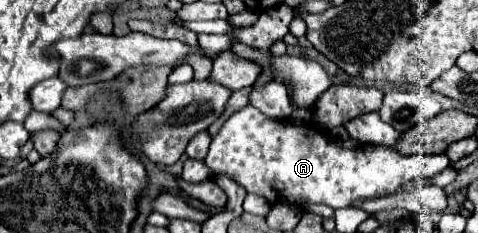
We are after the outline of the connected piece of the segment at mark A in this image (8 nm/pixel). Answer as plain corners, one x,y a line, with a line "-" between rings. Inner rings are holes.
245,106
229,116
229,120
221,126
217,136
211,140
209,152
205,156
205,166
211,170
211,176
229,176
235,184
243,186
247,194
257,194
265,198
269,204
325,204
333,210
339,208
353,208
355,202
363,198
383,198
401,190
407,182
417,178
435,176
443,172
451,160
447,154
431,154
431,156
405,156
393,148
379,146
379,144
363,144
359,148
343,148
341,142
325,130
315,126
293,124
291,120
271,120
259,110

